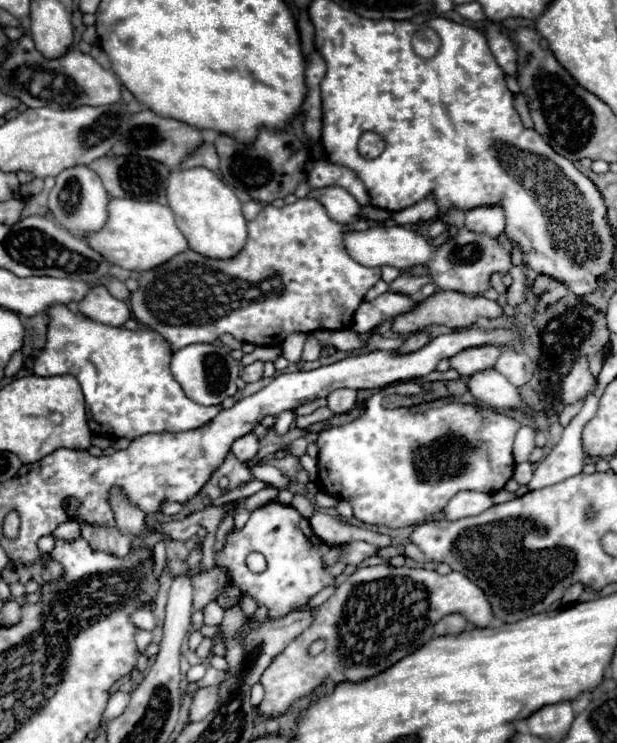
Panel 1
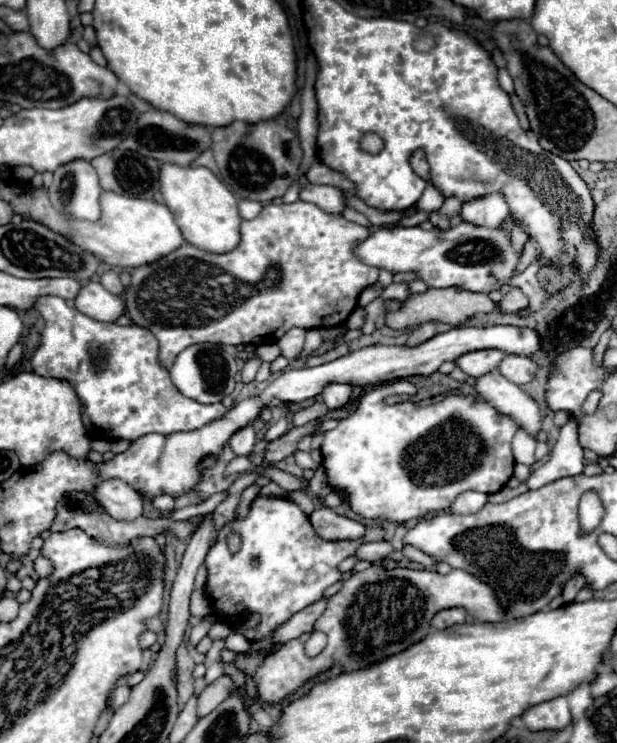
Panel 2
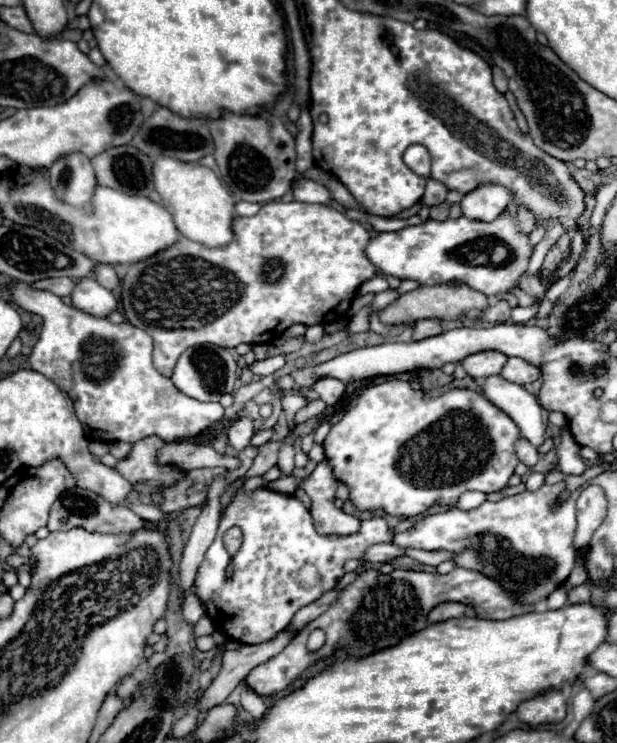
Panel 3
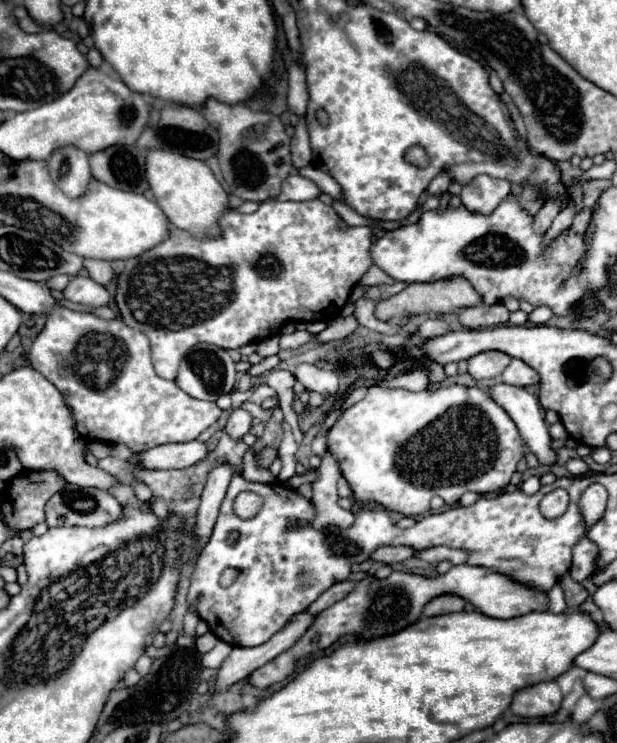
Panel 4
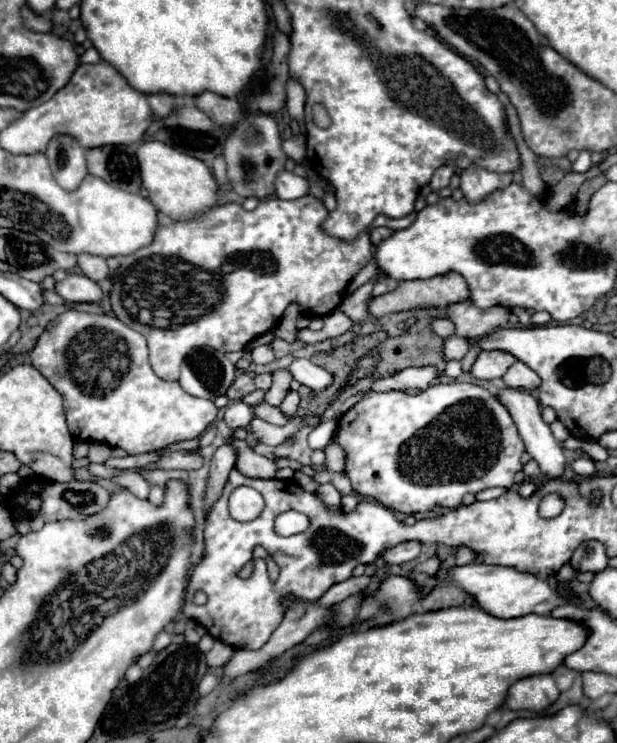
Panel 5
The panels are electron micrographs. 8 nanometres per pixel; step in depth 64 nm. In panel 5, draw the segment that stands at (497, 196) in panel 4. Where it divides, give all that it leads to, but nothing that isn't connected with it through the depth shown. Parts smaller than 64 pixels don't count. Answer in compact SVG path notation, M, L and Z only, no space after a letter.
M470 166L460 174L460 190L470 204L486 200L492 192L506 188L512 182L512 174L488 172L480 166Z

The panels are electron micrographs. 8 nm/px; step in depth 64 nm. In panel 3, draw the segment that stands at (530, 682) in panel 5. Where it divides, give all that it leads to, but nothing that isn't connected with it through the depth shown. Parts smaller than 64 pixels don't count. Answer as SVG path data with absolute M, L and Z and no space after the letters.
M546 690L542 696L522 702L516 716L528 726L558 724L566 716L566 698L560 690Z

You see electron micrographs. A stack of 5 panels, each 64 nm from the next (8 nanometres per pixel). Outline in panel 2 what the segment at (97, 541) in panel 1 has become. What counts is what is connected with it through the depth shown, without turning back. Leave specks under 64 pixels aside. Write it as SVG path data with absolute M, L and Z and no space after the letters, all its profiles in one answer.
M72 492L66 494L58 506L58 516L50 528L50 532L64 532L70 528L80 528L84 530L88 536L92 536L94 540L100 540L102 544L112 544L112 546L128 546L132 540L136 540L138 536L158 536L162 532L168 532L174 538L190 538L192 532L196 530L196 522L190 520L170 520L170 518L160 518L160 520L146 520L144 516L134 520L134 522L118 522L114 520L106 510L100 508L98 502L92 500L90 494L82 494L82 492Z

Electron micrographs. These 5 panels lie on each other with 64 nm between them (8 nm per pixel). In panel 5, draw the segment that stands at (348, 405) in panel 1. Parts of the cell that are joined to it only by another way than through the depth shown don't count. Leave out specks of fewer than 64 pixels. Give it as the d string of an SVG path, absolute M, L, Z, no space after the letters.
M294 360L288 370L292 372L294 380L298 380L300 384L308 386L314 392L322 392L334 384L332 374L316 364L312 364L310 360Z

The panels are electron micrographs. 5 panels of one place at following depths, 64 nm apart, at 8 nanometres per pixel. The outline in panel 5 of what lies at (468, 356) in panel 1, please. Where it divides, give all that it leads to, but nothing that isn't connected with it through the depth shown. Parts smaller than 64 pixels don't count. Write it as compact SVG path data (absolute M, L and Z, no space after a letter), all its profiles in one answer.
M492 350L492 352L480 352L480 356L472 364L472 376L478 380L494 380L502 378L504 372L516 362L516 358L508 352L502 350Z

